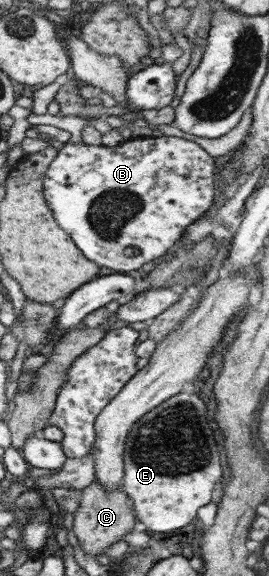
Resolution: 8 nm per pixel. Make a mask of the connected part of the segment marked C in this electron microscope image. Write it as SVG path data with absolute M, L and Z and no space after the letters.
M93 476L89 486L81 490L78 506L73 512L72 532L76 536L77 544L82 552L96 558L105 555L106 547L122 543L122 536L126 534L135 523L135 514L121 484L113 491L105 488Z

